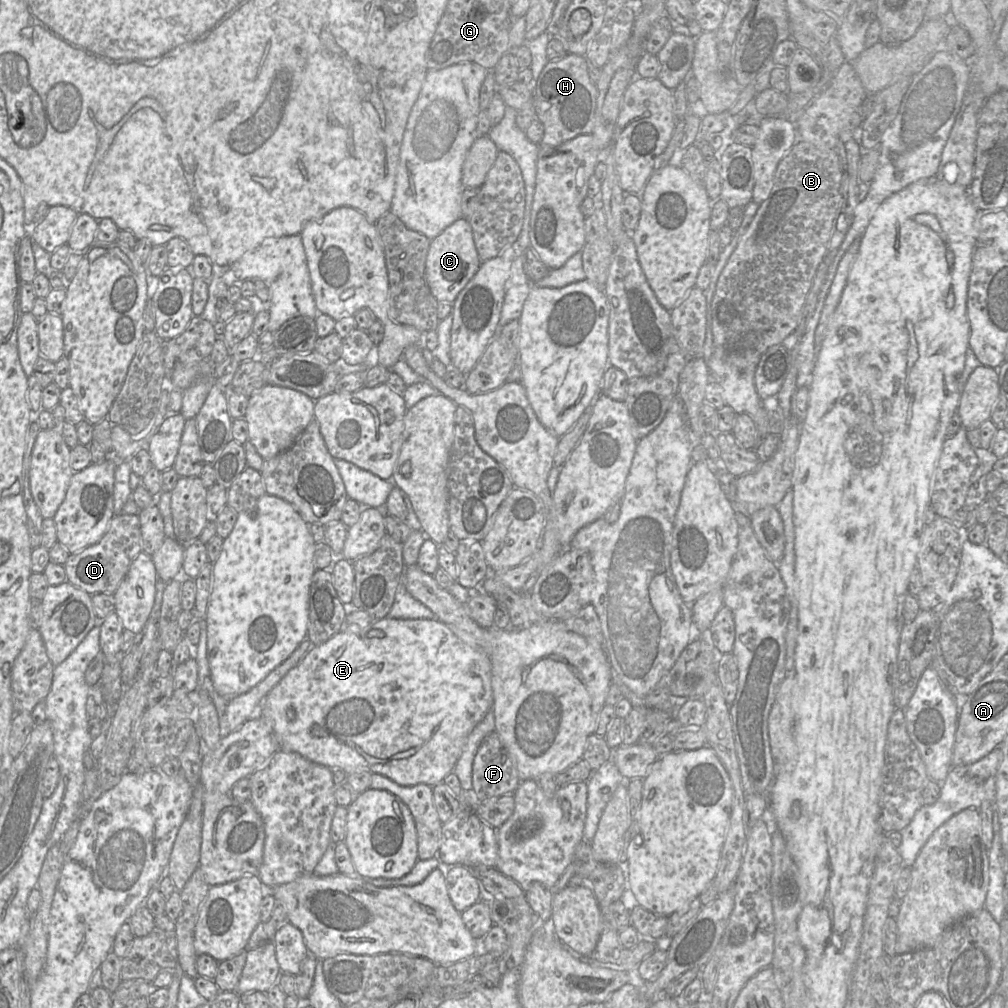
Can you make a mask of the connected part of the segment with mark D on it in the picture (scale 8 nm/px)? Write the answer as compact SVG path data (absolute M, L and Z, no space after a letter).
M116 514L99 542L70 554L64 567L66 581L93 595L114 594L128 573L132 561L142 552L142 535L138 514Z

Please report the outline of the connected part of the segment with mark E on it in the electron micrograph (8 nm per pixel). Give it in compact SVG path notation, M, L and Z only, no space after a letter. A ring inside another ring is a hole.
M384 617L371 627L360 629L357 625L345 625L344 629L326 642L313 645L299 664L291 669L264 699L260 714L272 721L279 750L296 752L308 760L330 769L342 769L347 774L369 771L383 775L401 786L427 784L431 787L442 783L462 754L468 736L484 719L493 705L491 686L491 662L486 654L474 649L438 619L397 619Z

